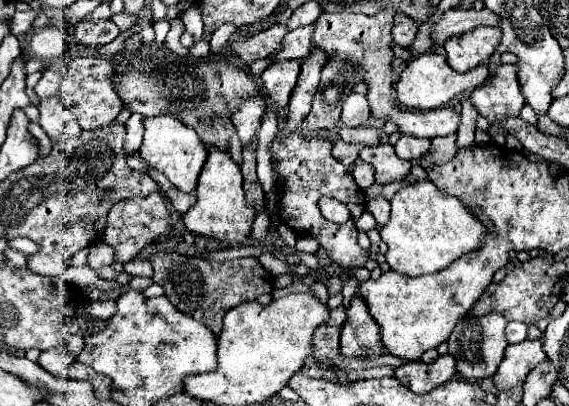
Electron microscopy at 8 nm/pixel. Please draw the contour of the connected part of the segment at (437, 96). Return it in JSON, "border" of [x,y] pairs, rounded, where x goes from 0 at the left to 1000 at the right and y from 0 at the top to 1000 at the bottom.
{"border":[[[745,131],[738,140],[724,145],[707,170],[703,195],[699,195],[692,219],[696,219],[696,244],[721,268],[770,268],[770,264],[780,264],[801,234],[808,234],[822,219],[837,219],[854,195],[858,195],[854,160],[844,160],[844,165],[837,165],[830,175],[819,175],[819,180],[801,180],[801,175],[791,170],[791,160],[784,155],[784,145],[777,135]]]}

